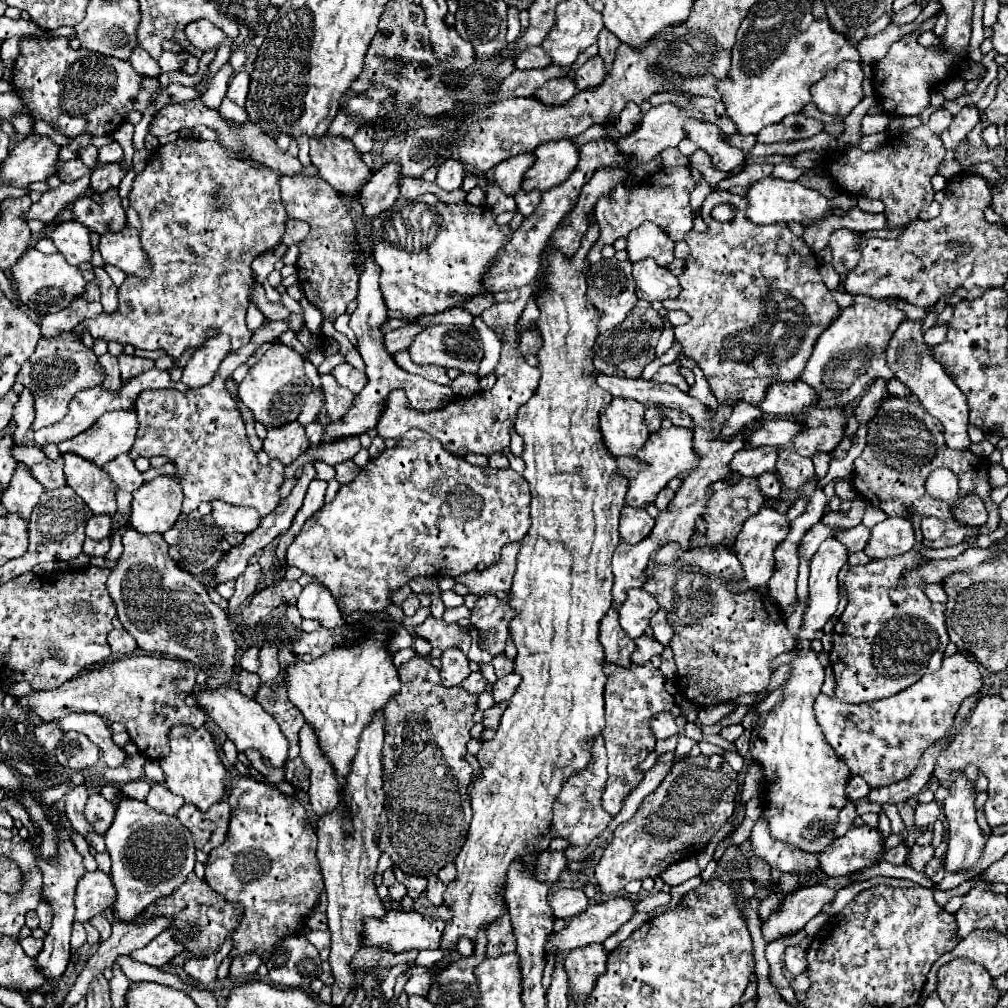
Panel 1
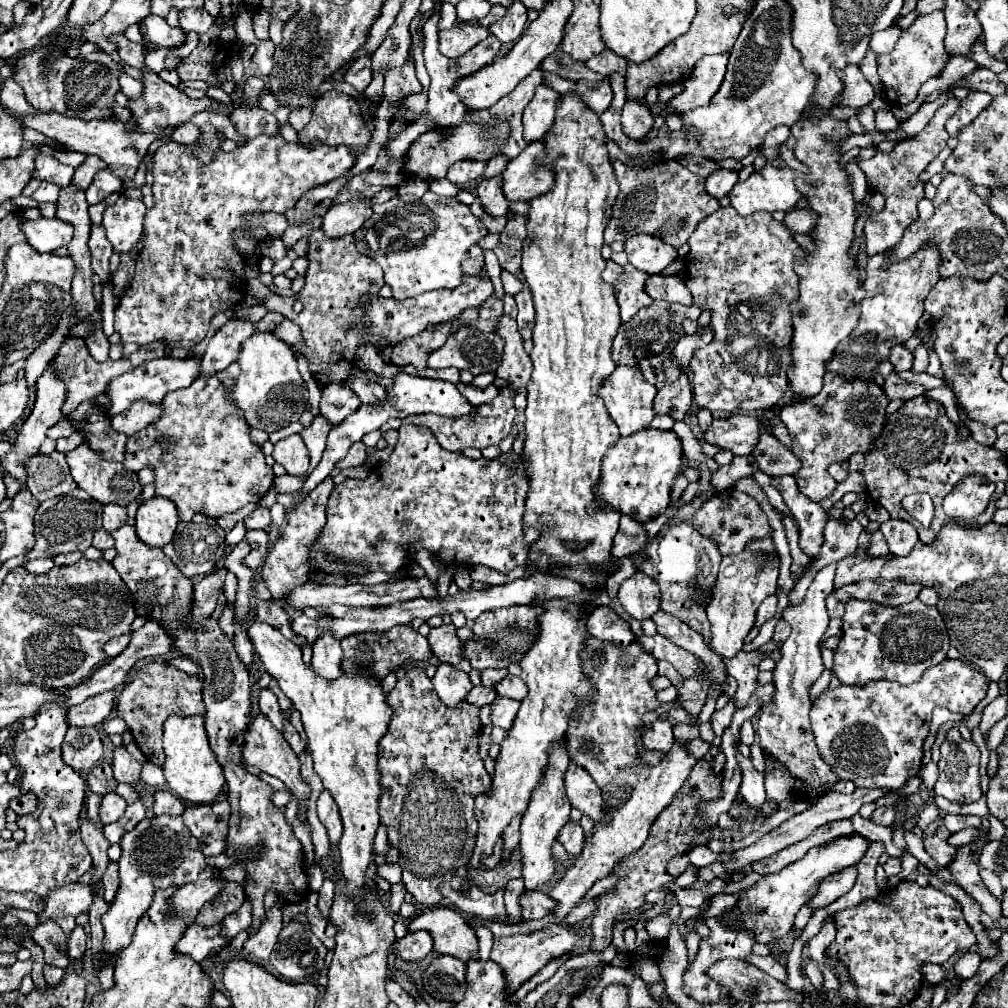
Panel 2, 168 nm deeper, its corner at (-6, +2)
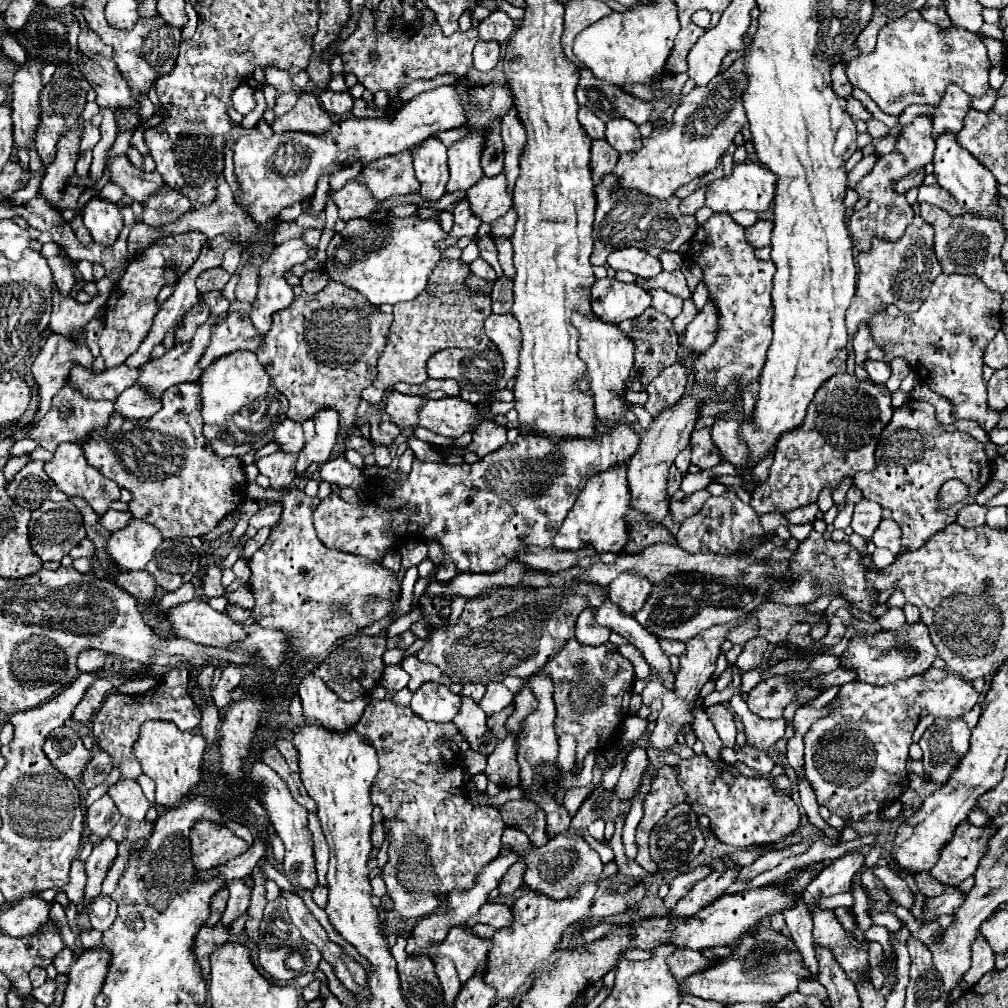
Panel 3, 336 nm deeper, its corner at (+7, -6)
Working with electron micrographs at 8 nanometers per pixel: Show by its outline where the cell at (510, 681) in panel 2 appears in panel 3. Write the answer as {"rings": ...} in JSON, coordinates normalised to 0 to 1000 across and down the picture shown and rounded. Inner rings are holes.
{"rings":[[[487,677],[487,679],[483,679],[481,690],[475,696],[475,700],[479,702],[479,706],[483,710],[487,710],[487,708],[497,706],[499,702],[503,702],[507,696],[509,696],[509,688],[497,677]]]}

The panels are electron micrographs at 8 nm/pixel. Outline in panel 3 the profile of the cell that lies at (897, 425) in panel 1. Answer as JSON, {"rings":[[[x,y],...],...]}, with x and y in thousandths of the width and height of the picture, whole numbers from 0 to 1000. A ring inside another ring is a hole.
{"rings":[[[900,397],[888,407],[884,421],[880,421],[870,440],[868,454],[870,464],[866,468],[848,470],[846,478],[860,496],[866,496],[876,504],[876,514],[892,520],[896,542],[902,546],[914,544],[926,530],[947,518],[949,506],[945,502],[934,506],[930,500],[932,484],[939,476],[953,476],[961,484],[961,490],[953,500],[965,500],[971,486],[983,474],[983,460],[975,440],[957,429],[939,429],[930,419],[928,405],[912,397]]]}

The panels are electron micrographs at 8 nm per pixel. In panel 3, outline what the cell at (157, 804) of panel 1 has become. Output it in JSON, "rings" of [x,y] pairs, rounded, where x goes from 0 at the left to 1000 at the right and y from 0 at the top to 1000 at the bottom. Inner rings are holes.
{"rings":[[[122,810],[122,812],[118,813],[118,817],[108,825],[108,829],[110,829],[116,837],[124,835],[124,831],[134,837],[134,835],[144,833],[146,829],[150,829],[150,821],[152,821],[152,817],[150,817],[148,813],[136,815],[136,813],[126,813],[126,812]]]}

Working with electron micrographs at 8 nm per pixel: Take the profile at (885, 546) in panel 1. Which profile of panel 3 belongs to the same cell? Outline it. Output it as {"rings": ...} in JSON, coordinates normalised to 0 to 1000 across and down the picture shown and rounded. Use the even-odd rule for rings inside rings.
{"rings":[[[874,516],[874,520],[870,522],[864,538],[870,544],[880,544],[882,548],[890,550],[894,546],[894,526],[886,516]]]}

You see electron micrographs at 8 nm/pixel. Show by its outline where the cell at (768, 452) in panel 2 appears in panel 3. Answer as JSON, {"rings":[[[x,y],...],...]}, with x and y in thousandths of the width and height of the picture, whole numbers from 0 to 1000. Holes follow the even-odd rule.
{"rings":[[[711,415],[705,423],[705,437],[713,444],[719,456],[725,460],[739,460],[741,458],[741,440],[733,437],[733,419],[731,417],[717,417]]]}

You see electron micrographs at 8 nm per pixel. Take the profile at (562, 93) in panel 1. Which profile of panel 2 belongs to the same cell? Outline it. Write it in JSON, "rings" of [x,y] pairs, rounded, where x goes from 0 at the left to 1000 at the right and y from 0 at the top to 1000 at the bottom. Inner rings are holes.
{"rings":[[[536,83],[532,87],[532,93],[530,93],[528,101],[520,107],[520,115],[518,115],[522,141],[540,137],[542,129],[550,123],[554,101],[556,101],[556,93],[550,87],[542,85],[542,83]]]}

